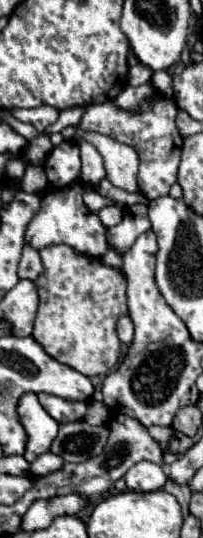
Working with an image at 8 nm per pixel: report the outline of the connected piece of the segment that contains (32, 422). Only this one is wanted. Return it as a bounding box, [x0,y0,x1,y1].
[17,393,59,463]

